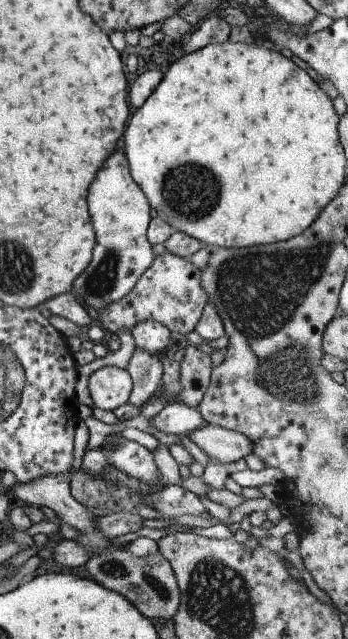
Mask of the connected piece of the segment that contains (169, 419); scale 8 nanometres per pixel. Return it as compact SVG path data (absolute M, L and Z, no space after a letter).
M170 400L151 420L158 431L187 435L208 425L197 408L188 407L182 400Z

